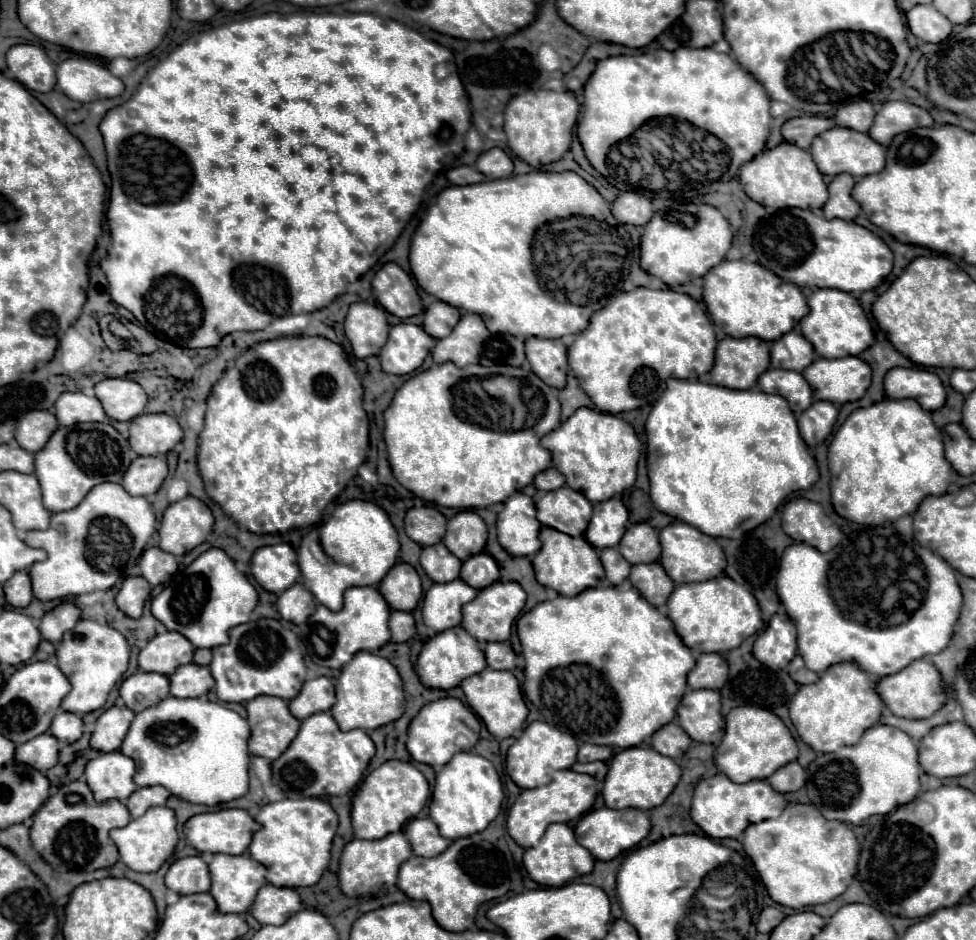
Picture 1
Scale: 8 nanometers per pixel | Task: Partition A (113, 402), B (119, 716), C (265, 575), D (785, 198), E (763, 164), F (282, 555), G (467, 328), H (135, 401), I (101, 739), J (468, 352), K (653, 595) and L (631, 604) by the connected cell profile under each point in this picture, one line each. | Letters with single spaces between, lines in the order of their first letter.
A H
B I
C F
D E
G J
K
L

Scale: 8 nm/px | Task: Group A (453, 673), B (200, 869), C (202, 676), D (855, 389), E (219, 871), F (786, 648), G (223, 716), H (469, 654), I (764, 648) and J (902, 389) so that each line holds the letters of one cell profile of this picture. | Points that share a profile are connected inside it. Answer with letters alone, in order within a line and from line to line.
A H
B
C
D
E
F I
G
J

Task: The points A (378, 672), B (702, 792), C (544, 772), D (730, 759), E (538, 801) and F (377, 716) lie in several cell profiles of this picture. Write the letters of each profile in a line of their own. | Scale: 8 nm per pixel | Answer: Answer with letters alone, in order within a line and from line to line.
A F
B
C
D
E

